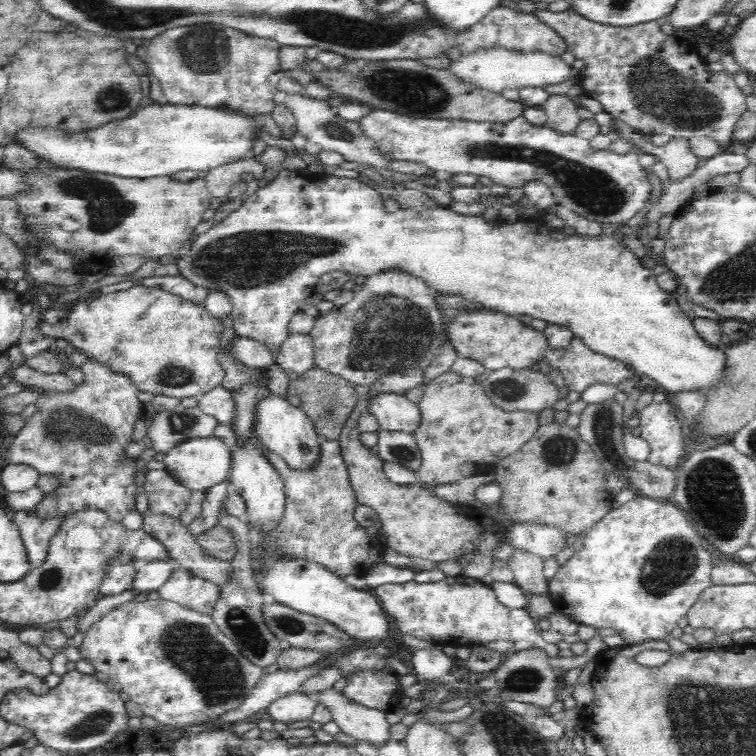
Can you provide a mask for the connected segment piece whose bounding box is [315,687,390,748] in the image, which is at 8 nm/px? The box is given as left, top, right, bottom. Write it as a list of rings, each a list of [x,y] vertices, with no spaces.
[[[334,687],[316,694],[315,699],[330,711],[341,732],[356,738],[356,741],[368,741],[380,748],[390,740],[390,724],[386,721],[385,712],[346,699],[344,693]]]

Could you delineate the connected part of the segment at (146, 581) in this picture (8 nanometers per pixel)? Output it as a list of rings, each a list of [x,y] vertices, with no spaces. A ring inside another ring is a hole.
[[[137,560],[131,589],[136,595],[142,594],[142,592],[154,592],[168,580],[173,568],[174,562],[172,561],[154,560],[154,562],[146,562]]]

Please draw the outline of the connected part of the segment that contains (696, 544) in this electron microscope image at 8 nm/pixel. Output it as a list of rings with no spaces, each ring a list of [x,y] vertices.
[[[638,494],[634,499],[620,507],[612,508],[600,522],[597,522],[590,529],[588,533],[581,537],[583,543],[581,549],[576,551],[569,561],[559,566],[555,575],[549,580],[547,594],[558,613],[563,614],[578,624],[586,624],[586,626],[592,626],[595,629],[614,628],[617,634],[622,636],[624,646],[638,645],[648,641],[663,641],[666,636],[671,636],[670,632],[677,625],[683,624],[687,612],[691,606],[696,604],[704,589],[713,585],[711,582],[711,570],[713,569],[711,554],[702,546],[703,540],[688,519],[688,516],[680,508],[676,510],[676,504],[673,503],[672,506],[672,502],[654,500],[651,497]]]

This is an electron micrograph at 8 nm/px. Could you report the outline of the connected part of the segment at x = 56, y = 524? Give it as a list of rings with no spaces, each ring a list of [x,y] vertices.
[[[16,511],[12,519],[19,528],[30,568],[38,568],[46,560],[52,538],[60,530],[64,517],[56,515],[42,519],[31,512]]]

